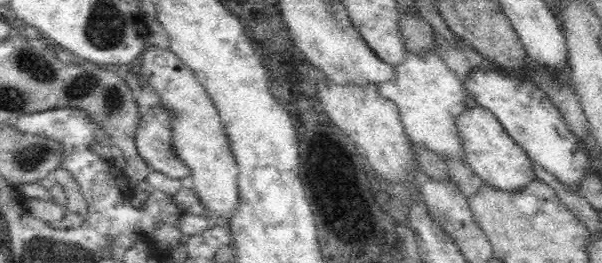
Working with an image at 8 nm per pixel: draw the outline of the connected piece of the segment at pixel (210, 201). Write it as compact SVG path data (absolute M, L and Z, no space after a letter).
M149 45L135 63L135 69L139 71L143 83L149 83L153 89L157 89L155 93L159 95L159 105L171 111L173 147L183 165L191 167L187 185L207 207L207 213L213 221L217 217L231 219L239 209L239 167L233 157L229 137L225 135L223 119L219 117L219 111L209 99L205 87L199 83L191 67L187 67L171 49L163 51Z

